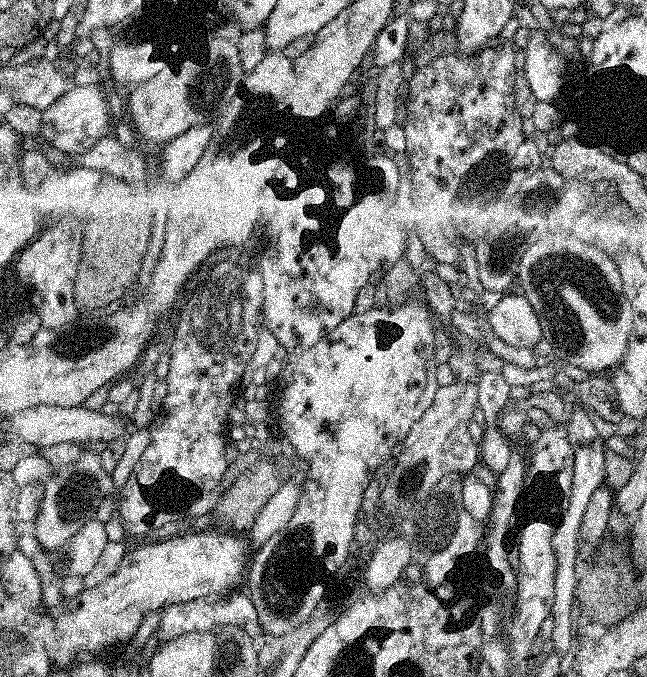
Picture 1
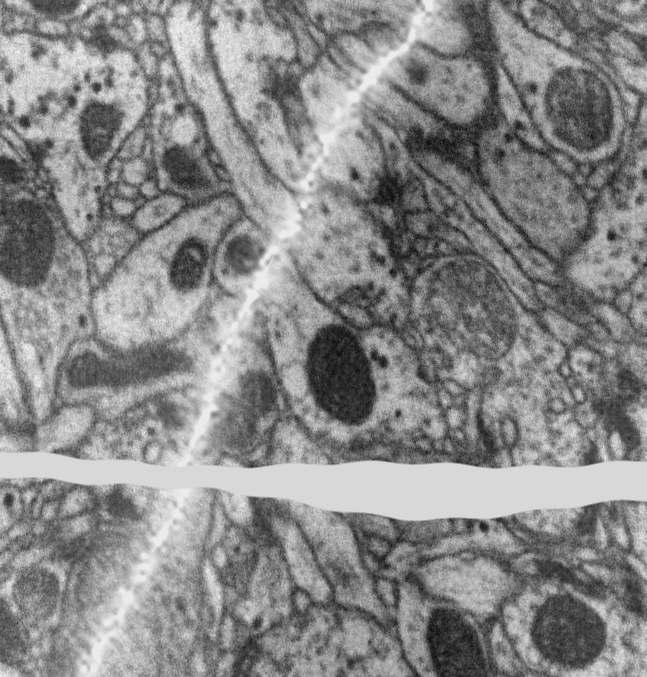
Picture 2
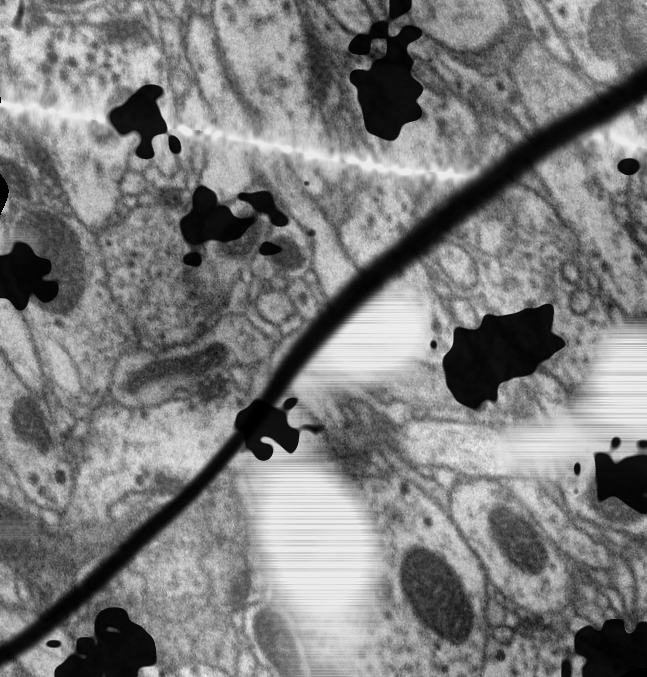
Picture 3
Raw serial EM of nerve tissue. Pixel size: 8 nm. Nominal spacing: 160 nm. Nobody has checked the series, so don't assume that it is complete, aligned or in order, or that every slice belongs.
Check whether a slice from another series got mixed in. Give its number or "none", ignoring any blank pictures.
none

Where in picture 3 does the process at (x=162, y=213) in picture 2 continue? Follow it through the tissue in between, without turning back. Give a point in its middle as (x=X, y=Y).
(x=227, y=171)

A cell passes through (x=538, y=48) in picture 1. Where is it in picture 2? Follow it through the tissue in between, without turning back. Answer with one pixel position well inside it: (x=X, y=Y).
(x=75, y=102)

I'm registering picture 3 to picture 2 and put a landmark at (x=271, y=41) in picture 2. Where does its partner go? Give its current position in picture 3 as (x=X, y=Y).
(x=301, y=33)

